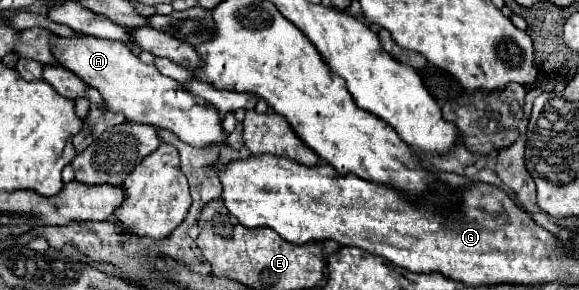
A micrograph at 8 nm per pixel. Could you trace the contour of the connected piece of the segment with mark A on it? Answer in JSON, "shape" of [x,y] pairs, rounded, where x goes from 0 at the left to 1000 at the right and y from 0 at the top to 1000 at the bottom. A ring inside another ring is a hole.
{"shape":[[[131,114],[128,128],[97,121],[86,155],[100,224],[114,231],[149,293],[173,314],[187,376],[214,390],[221,417],[290,445],[307,479],[335,507],[390,493],[377,383],[352,341],[328,328],[328,314],[321,314],[307,279],[273,252],[269,231],[245,217],[221,155],[142,114]]]}

